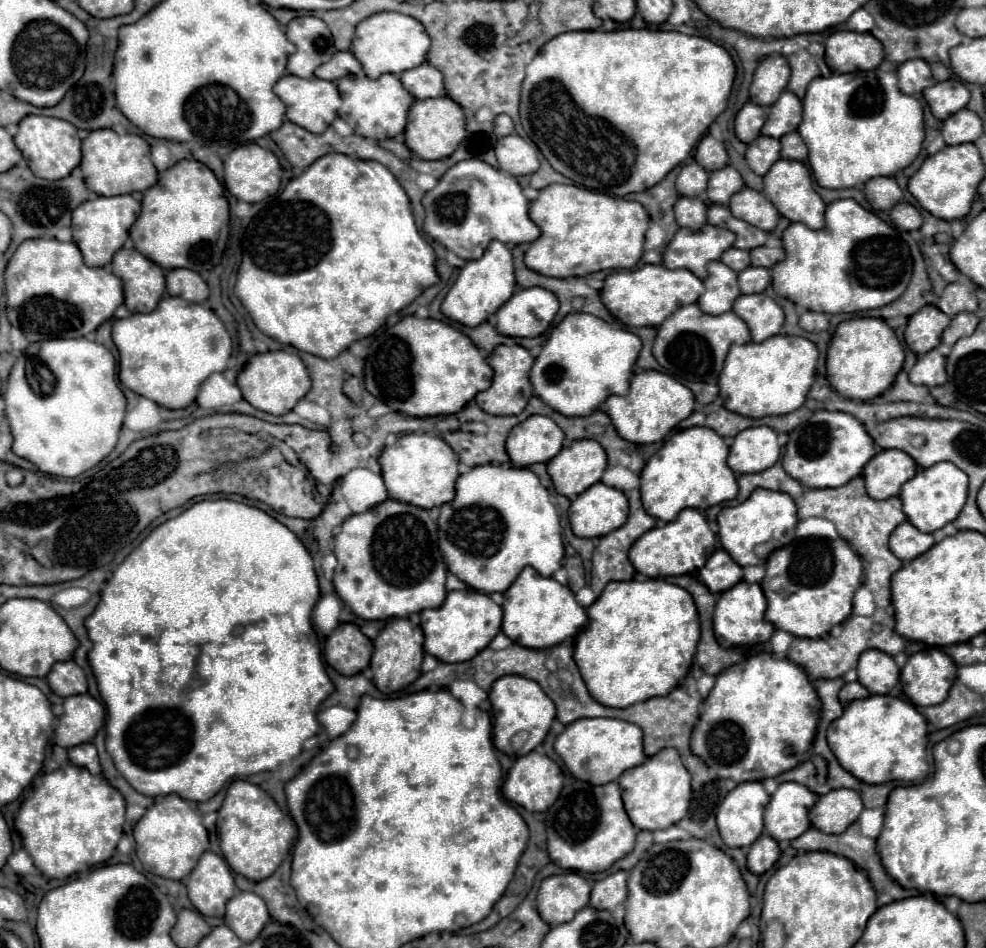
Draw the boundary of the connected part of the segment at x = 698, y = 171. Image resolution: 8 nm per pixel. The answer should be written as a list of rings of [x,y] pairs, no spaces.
[[[699,163],[683,165],[679,177],[677,177],[677,191],[683,197],[699,197],[709,183],[709,171],[705,171]]]

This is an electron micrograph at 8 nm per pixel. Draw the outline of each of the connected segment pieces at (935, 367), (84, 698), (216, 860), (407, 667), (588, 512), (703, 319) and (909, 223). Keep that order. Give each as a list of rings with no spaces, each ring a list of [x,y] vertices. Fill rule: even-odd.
[[[937,349],[921,355],[915,363],[915,367],[909,371],[909,379],[915,385],[925,385],[925,387],[939,387],[947,383],[947,373],[945,373],[945,357],[937,353]]]
[[[73,695],[63,701],[63,715],[55,725],[55,743],[59,747],[75,747],[95,737],[105,721],[105,709],[91,695]]]
[[[205,851],[187,879],[189,899],[205,917],[223,917],[227,901],[235,895],[235,881],[223,857]]]
[[[391,619],[373,643],[375,651],[371,657],[371,671],[373,671],[373,683],[381,693],[387,695],[397,693],[407,685],[411,685],[421,675],[421,661],[425,653],[421,627],[413,625],[409,619]]]
[[[595,483],[571,503],[569,521],[577,537],[603,537],[621,527],[627,513],[629,505],[623,491]]]
[[[699,305],[679,307],[659,329],[653,345],[653,355],[657,363],[669,371],[675,379],[681,381],[705,381],[717,383],[721,375],[721,367],[725,363],[725,355],[733,343],[749,343],[749,327],[743,319],[733,315],[733,311],[725,315],[707,315],[699,309]]]
[[[901,201],[897,203],[891,211],[889,211],[889,217],[893,221],[893,225],[901,231],[913,231],[913,229],[919,229],[921,227],[921,213],[909,205],[907,201]]]

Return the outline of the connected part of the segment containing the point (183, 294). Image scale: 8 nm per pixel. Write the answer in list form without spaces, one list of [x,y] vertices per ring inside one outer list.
[[[177,269],[167,273],[167,293],[177,295],[189,303],[205,303],[209,297],[209,287],[199,273]]]

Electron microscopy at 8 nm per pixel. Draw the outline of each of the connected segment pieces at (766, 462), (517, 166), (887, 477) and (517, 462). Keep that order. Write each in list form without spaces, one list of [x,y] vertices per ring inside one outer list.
[[[751,427],[741,431],[731,445],[727,465],[737,473],[759,473],[769,469],[781,455],[777,433],[769,427]]]
[[[507,135],[495,145],[499,167],[509,175],[531,175],[539,167],[539,151],[530,139]]]
[[[885,449],[877,453],[863,471],[865,487],[871,499],[897,497],[901,485],[917,473],[917,463],[899,449]]]
[[[531,415],[515,425],[507,439],[507,453],[515,467],[531,467],[551,461],[563,447],[563,431],[543,415]]]

